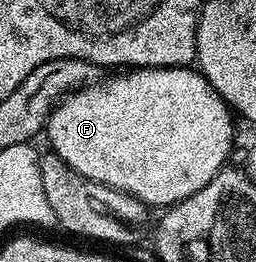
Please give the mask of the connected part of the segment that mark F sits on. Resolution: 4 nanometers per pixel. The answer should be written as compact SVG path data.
M194 67L132 68L120 71L118 74L108 75L100 80L98 84L90 84L84 88L78 88L77 91L70 92L68 96L64 96L51 112L51 117L47 119L45 137L47 136L48 142L51 143L50 151L54 155L60 156L77 174L81 174L98 184L104 184L110 188L127 192L130 196L137 197L137 199L142 200L148 206L154 206L154 204L170 206L181 203L183 200L188 199L190 195L197 193L218 172L224 169L228 163L227 155L231 152L231 143L235 140L235 124L231 121L231 116L233 117L233 112L229 105L220 98L217 90L213 90L213 86L205 79L203 73Z

